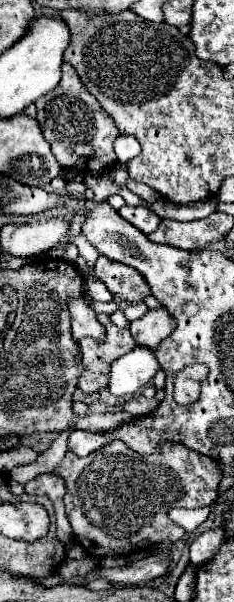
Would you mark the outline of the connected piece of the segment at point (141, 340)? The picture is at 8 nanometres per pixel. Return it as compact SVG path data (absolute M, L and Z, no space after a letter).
M167 309L149 311L145 317L131 323L131 335L139 347L147 347L151 351L157 349L157 345L173 331L175 323Z

